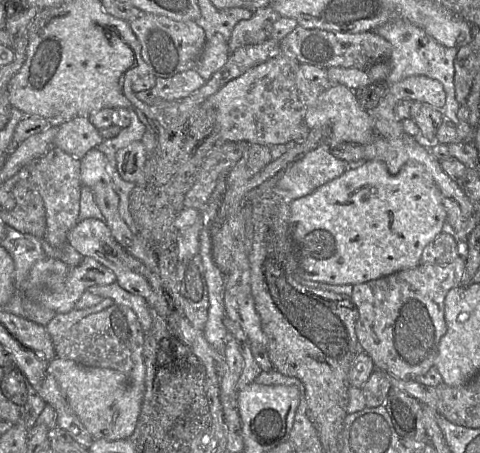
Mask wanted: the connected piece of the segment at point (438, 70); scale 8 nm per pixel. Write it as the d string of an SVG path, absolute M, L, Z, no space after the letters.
M402 18L392 19L379 26L375 32L389 41L392 45L392 54L389 58L391 72L387 77L388 85L397 83L410 76L427 76L440 81L446 93L446 103L442 108L445 119L449 119L456 126L459 124L458 111L460 104L456 100L454 75L457 47L448 48L437 42L422 28Z

